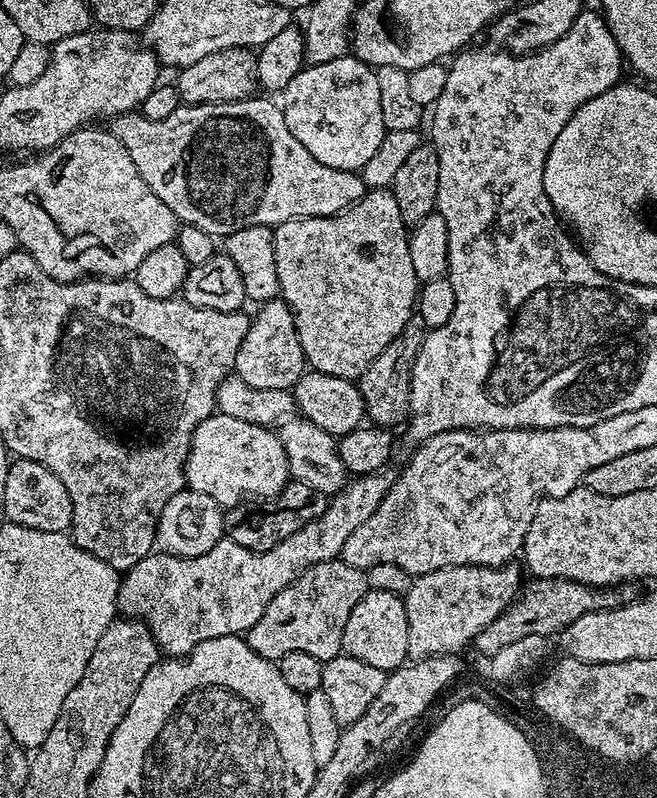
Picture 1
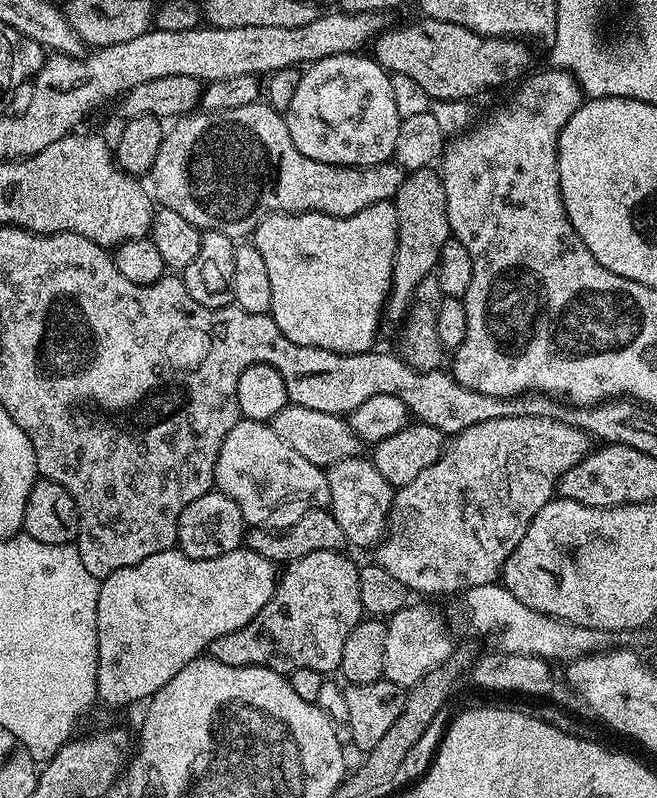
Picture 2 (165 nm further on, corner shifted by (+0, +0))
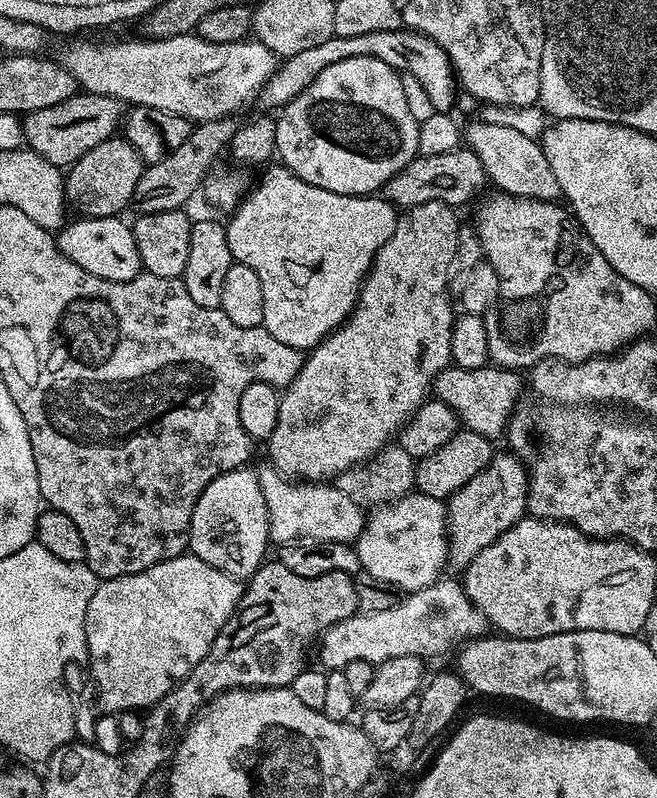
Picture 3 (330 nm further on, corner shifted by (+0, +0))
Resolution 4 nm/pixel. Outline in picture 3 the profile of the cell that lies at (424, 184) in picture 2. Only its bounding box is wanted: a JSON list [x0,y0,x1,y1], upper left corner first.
[266,200,460,482]

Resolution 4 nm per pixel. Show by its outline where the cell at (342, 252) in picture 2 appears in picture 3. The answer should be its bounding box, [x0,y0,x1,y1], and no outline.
[226,167,398,350]

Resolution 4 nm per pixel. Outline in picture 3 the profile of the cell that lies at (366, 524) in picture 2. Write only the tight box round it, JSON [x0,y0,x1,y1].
[354,494,448,593]

